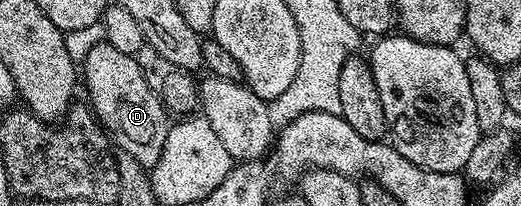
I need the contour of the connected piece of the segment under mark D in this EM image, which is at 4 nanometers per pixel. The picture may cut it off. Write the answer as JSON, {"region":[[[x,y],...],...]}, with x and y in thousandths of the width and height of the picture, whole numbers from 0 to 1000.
{"region":[[[198,199],[173,243],[165,286],[155,291],[154,364],[161,388],[161,422],[165,403],[167,451],[173,456],[171,515],[190,602],[213,660],[219,650],[223,670],[234,675],[232,728],[261,762],[274,816],[296,811],[299,782],[307,782],[307,743],[315,723],[315,684],[330,597],[299,451],[284,432],[284,393],[276,393],[276,354],[263,282],[215,238],[215,218]]]}

